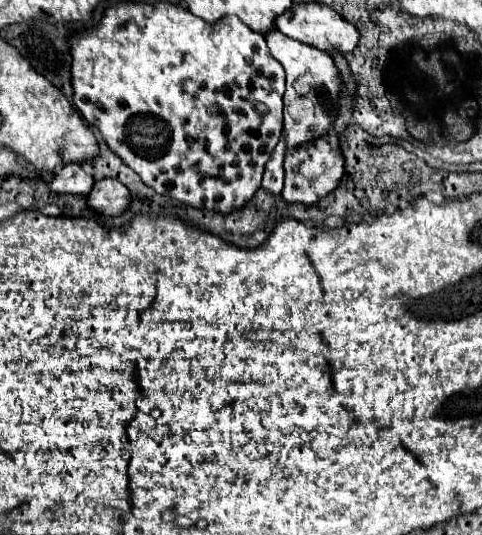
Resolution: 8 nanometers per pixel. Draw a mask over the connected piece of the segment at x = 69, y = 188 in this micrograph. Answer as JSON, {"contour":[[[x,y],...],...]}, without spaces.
{"contour":[[[63,166],[53,182],[49,182],[49,188],[53,194],[73,194],[73,196],[87,196],[93,188],[93,176],[87,174],[81,166]]]}

